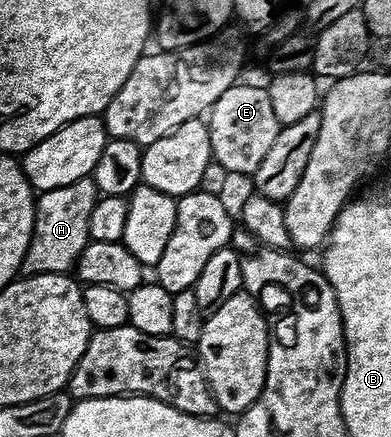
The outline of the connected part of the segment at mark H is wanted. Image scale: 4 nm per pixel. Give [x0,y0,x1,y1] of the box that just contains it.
[21,176,100,276]

